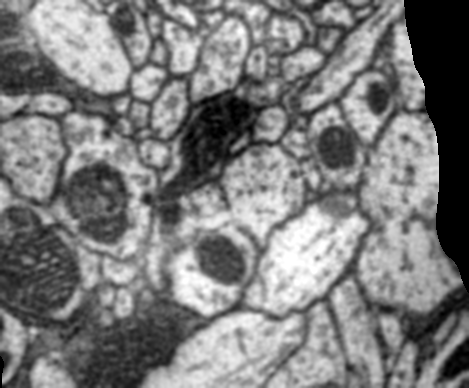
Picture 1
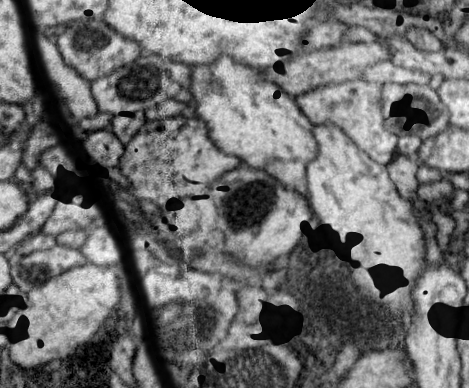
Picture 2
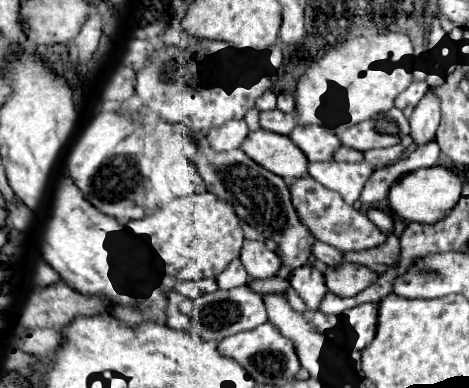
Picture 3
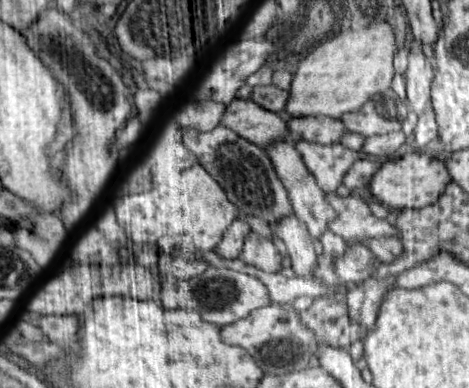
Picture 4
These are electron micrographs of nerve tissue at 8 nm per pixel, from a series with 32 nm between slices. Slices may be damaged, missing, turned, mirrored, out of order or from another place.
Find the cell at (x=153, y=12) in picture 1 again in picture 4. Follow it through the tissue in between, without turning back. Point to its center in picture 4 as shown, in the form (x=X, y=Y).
(x=378, y=145)

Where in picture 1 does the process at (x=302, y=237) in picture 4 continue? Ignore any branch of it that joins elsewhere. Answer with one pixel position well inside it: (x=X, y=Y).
(x=307, y=60)

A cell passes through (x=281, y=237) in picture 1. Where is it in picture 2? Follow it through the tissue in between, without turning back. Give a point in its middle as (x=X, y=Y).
(x=250, y=117)

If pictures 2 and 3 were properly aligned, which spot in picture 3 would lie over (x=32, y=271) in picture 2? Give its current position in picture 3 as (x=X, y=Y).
(x=386, y=128)

